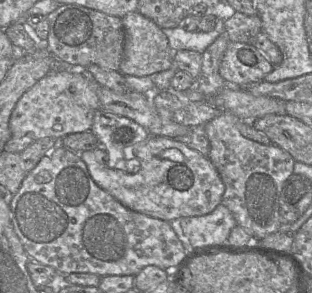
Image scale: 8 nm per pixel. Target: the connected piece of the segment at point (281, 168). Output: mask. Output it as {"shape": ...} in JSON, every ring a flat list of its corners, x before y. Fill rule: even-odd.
{"shape":[[221,111,203,129,210,143,208,158,225,184,221,204,231,211,237,224,252,235,255,241,282,226,279,198,285,181,294,173,295,160,275,144,264,145,244,137,238,129,239,121,234,114]]}

